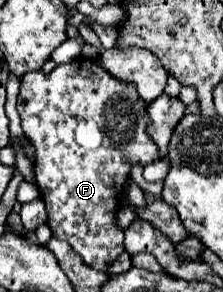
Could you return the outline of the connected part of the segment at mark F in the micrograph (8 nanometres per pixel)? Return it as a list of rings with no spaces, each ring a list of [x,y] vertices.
[[[75,57],[73,63],[69,61],[65,65],[57,65],[47,75],[43,71],[23,75],[17,111],[23,135],[35,147],[35,183],[41,189],[41,199],[47,209],[47,225],[53,237],[67,241],[89,267],[109,271],[111,263],[125,251],[123,229],[117,225],[117,209],[121,193],[125,193],[129,183],[131,167],[145,167],[159,159],[159,147],[147,133],[147,103],[139,97],[135,83],[113,77],[95,59]]]

